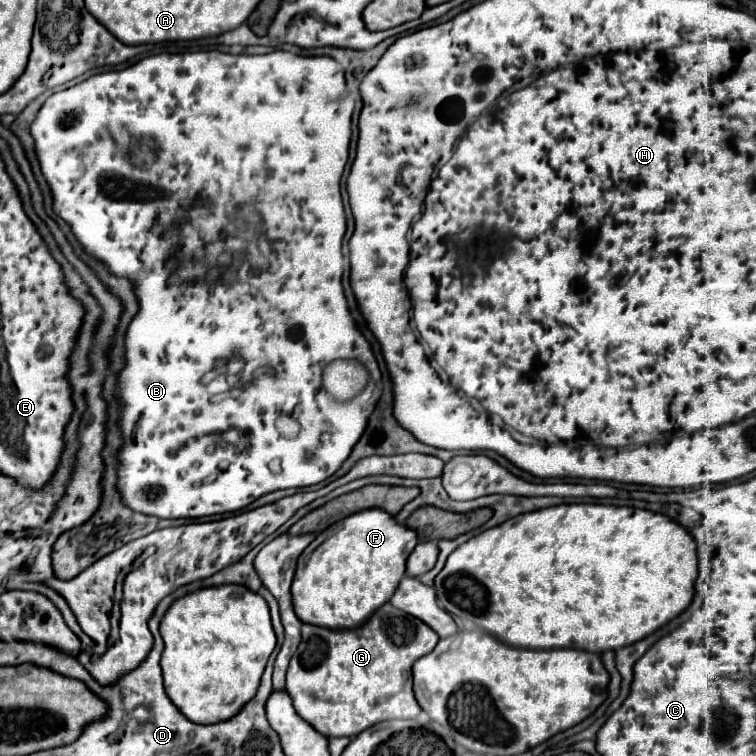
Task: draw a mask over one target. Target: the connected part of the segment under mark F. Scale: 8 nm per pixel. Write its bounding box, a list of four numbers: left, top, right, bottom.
[292,509,418,629]

